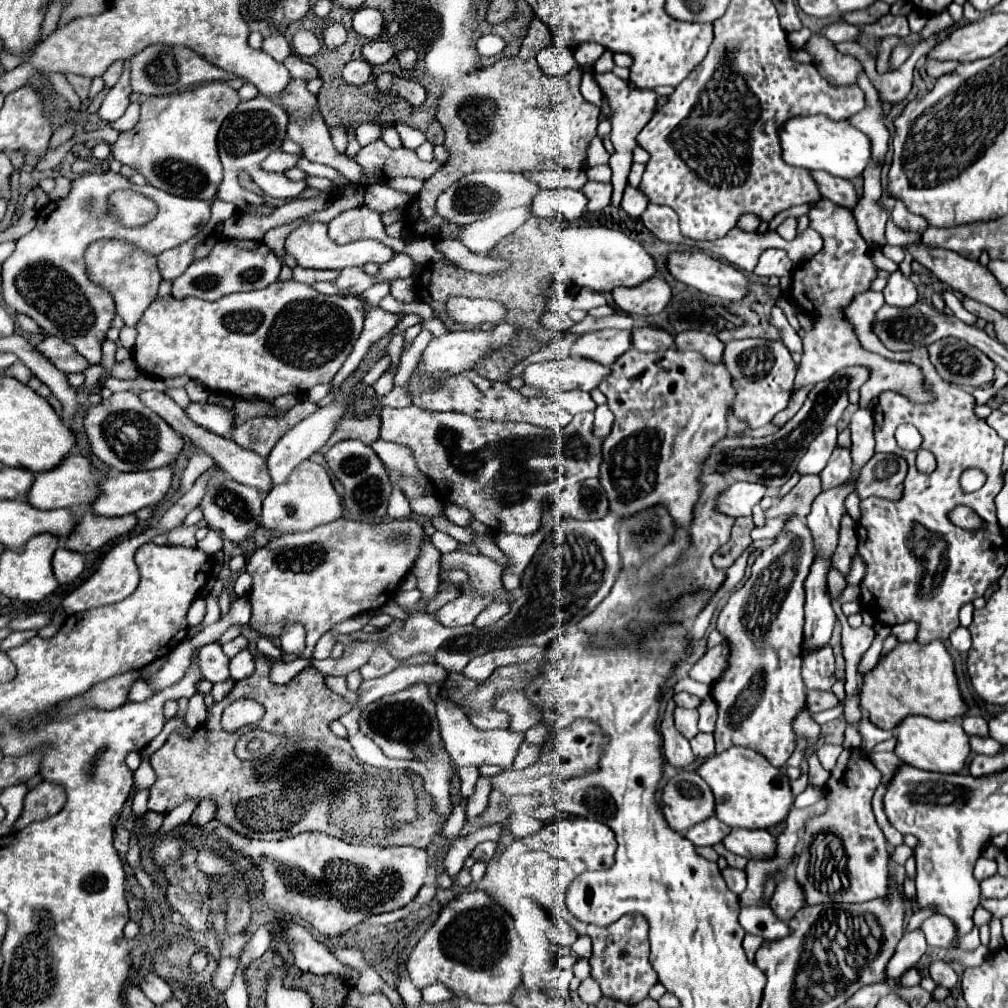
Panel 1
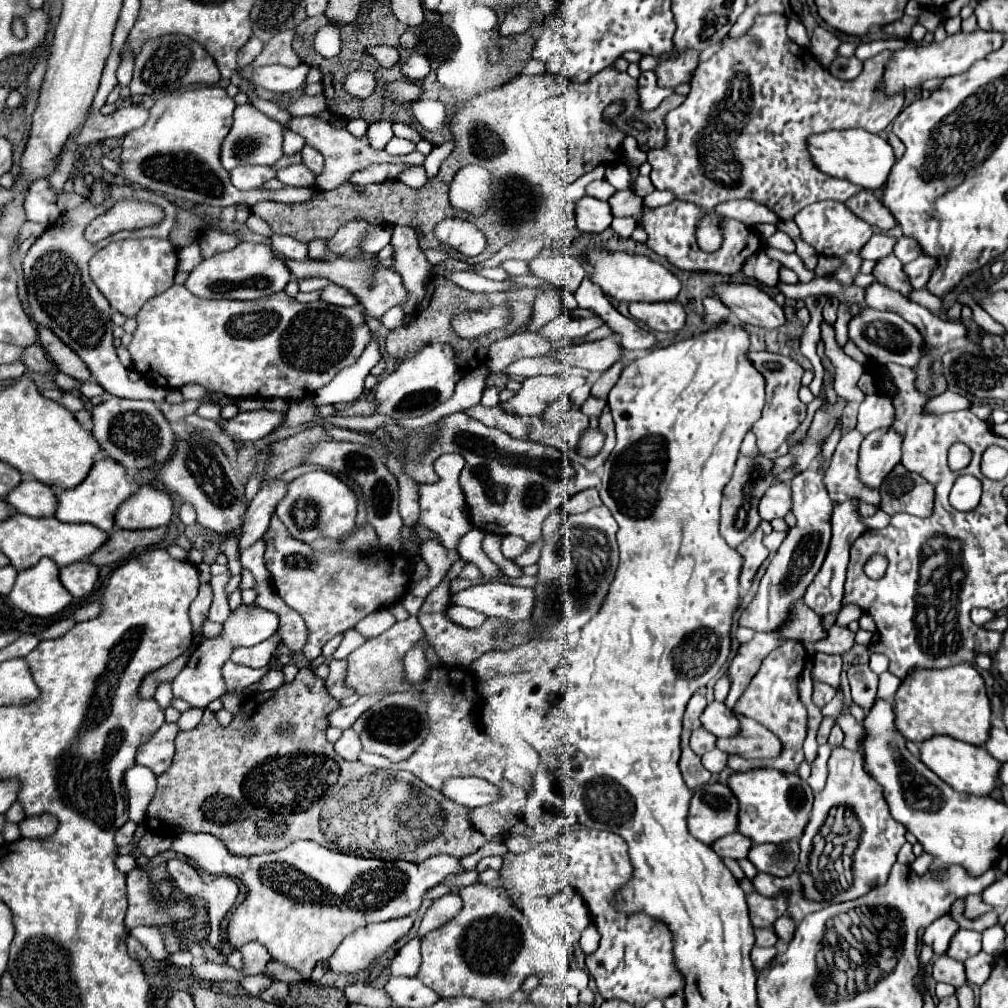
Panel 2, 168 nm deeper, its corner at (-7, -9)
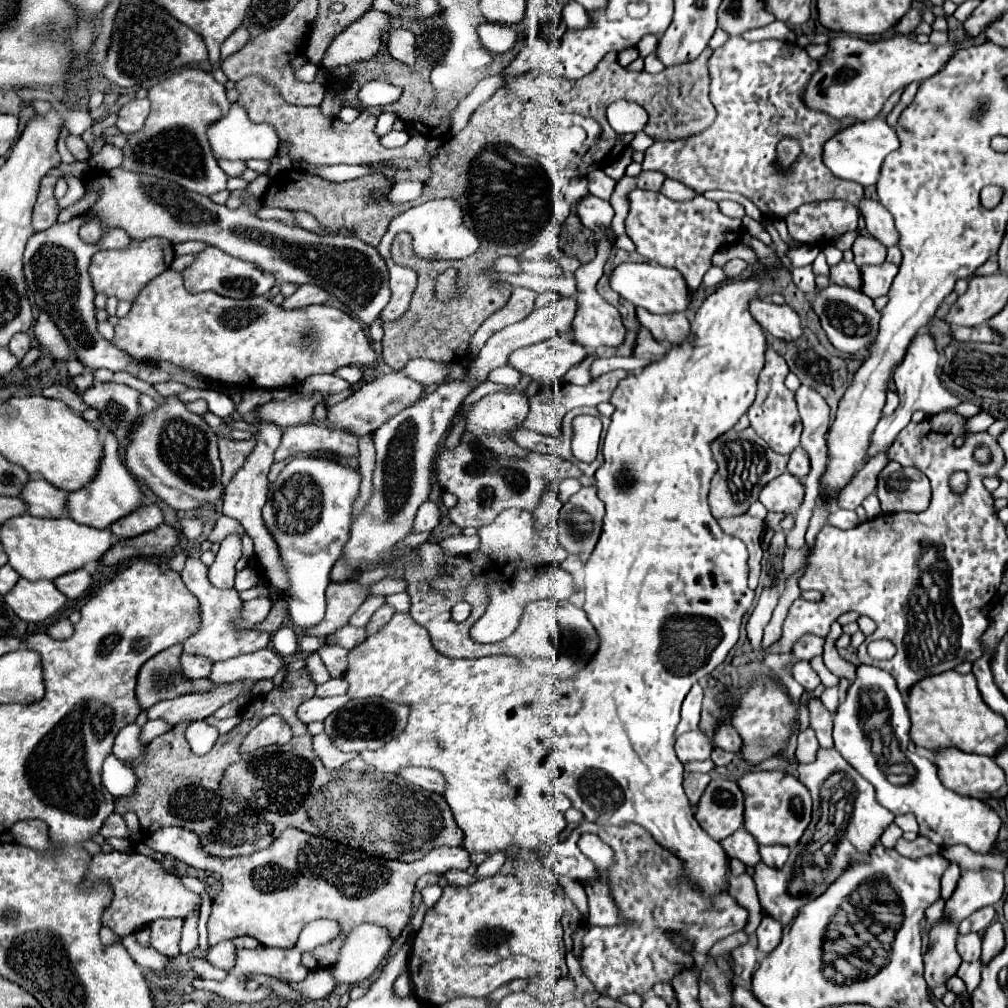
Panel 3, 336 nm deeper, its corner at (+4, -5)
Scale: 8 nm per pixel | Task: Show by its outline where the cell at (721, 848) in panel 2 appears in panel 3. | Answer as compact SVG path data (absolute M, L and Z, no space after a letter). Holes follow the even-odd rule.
M743 828L737 830L737 834L731 834L729 838L725 838L721 846L731 858L737 858L747 866L755 866L761 860L757 840Z

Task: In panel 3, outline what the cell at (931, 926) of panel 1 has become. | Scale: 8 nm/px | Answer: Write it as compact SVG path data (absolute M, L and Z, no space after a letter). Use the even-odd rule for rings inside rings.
M967 934L967 936L961 936L957 940L957 950L961 954L963 960L967 962L975 962L981 958L981 936L979 934Z

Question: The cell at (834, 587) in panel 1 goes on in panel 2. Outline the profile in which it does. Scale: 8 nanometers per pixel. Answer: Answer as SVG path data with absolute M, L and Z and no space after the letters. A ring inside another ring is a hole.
M834 624L828 630L828 638L820 640L816 644L806 646L806 650L816 650L816 652L830 652L830 654L844 654L850 646L854 644L854 632L846 626L838 626Z

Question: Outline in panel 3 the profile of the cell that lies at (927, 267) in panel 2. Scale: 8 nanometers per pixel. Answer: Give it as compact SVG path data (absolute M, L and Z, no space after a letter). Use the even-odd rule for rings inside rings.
M883 262L879 266L861 266L861 288L859 292L869 296L869 298L877 298L877 296L885 296L889 292L889 286L893 282L893 278L897 276L897 266Z

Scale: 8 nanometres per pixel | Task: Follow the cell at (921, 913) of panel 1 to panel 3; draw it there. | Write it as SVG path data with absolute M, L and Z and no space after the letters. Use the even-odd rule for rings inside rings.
M987 906L987 908L981 908L977 910L975 914L971 914L969 918L965 918L961 924L959 924L959 930L961 934L969 934L969 932L983 932L989 928L989 924L993 922L995 918L995 908L993 906Z

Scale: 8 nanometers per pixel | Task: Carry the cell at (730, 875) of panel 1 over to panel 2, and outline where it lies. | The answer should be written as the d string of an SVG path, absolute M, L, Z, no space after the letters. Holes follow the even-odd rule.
M836 748L832 752L828 760L826 788L814 798L810 822L800 838L800 862L792 876L782 880L772 874L758 872L752 878L752 886L758 894L772 896L778 894L780 890L788 890L790 892L788 912L796 922L800 922L810 912L818 912L826 906L860 898L868 894L872 888L882 886L888 878L890 868L896 864L896 856L902 844L906 842L904 826L900 826L900 822L896 822L890 816L880 784L866 772L862 758L864 758L862 752L852 752L846 748ZM838 808L850 810L860 824L858 846L850 858L852 860L850 868L844 868L844 852L842 848L840 850L836 848L836 832L830 832L832 828L826 828L830 814Z

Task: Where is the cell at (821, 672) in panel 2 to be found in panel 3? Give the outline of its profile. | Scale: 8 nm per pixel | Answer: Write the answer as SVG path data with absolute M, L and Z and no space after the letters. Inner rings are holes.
M805 634L793 644L791 652L797 660L811 660L813 656L823 654L823 644L825 644L823 638L815 636L815 634Z

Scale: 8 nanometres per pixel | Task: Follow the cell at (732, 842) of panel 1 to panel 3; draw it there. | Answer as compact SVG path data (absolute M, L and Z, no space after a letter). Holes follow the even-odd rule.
M761 846L761 860L771 868L781 868L789 858L789 848L785 846Z

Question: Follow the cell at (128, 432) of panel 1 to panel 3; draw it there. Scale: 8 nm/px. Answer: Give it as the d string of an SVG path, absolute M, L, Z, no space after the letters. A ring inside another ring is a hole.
M93 382L91 388L83 392L83 400L101 412L101 422L117 434L119 442L127 442L137 418L139 418L139 392L125 386L125 384L115 384L115 382Z

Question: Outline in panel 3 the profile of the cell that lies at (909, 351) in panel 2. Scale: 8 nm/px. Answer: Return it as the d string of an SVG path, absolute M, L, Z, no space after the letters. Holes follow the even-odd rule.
M829 284L825 288L815 288L815 292L809 298L813 312L819 316L823 330L829 336L829 342L841 350L843 354L863 354L869 346L869 342L877 334L877 322L881 314L875 310L873 300L865 298L861 292L849 288L849 286L837 286Z

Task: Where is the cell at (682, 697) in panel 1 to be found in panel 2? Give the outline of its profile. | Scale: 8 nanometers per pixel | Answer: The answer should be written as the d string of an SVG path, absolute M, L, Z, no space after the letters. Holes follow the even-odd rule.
M710 702L700 714L700 722L714 736L734 736L738 732L738 720L720 702Z

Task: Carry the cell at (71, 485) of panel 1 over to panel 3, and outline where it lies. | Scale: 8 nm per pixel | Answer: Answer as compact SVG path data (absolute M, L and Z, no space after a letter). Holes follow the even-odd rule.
M109 432L103 440L103 462L97 472L97 480L87 484L85 488L71 492L67 498L67 514L85 526L93 528L109 528L113 522L125 518L127 514L135 512L143 504L143 492L135 480L135 476L123 466L117 458L117 438Z

